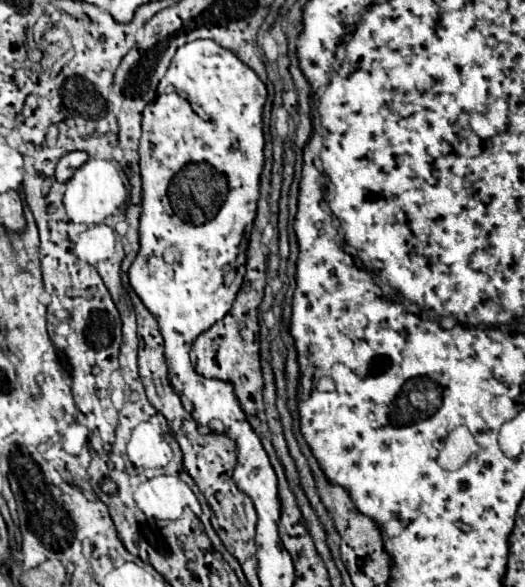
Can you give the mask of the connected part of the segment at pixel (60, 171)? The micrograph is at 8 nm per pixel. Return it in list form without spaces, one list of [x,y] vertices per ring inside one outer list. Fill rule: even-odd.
[[[71,151],[71,153],[63,155],[61,161],[57,163],[57,169],[55,169],[57,181],[59,183],[67,183],[73,177],[75,169],[79,169],[87,159],[89,159],[89,155],[85,151]]]

